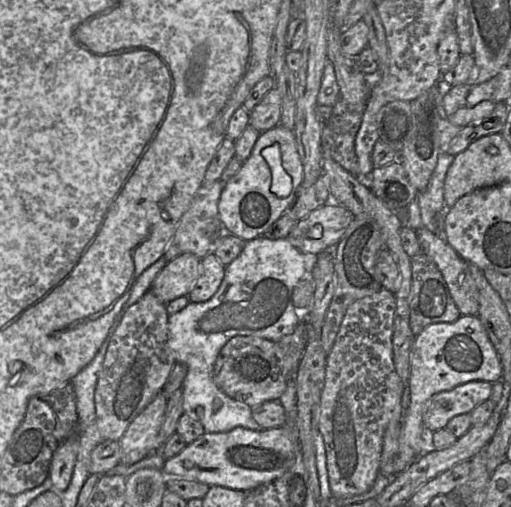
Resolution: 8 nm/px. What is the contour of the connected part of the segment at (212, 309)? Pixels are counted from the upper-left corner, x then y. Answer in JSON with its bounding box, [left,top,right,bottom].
[169,236,311,433]

